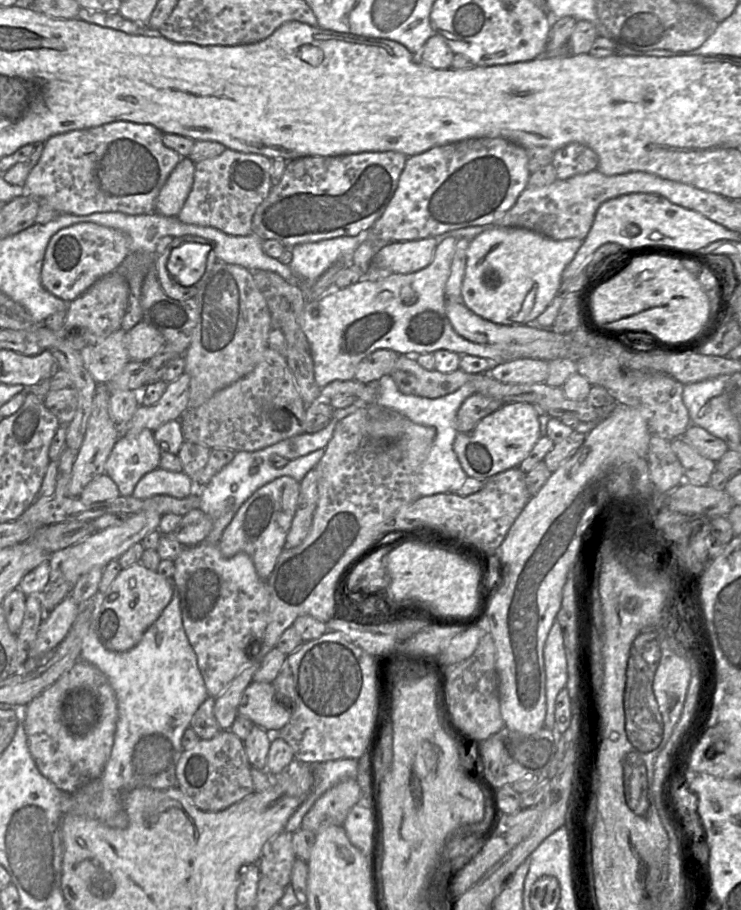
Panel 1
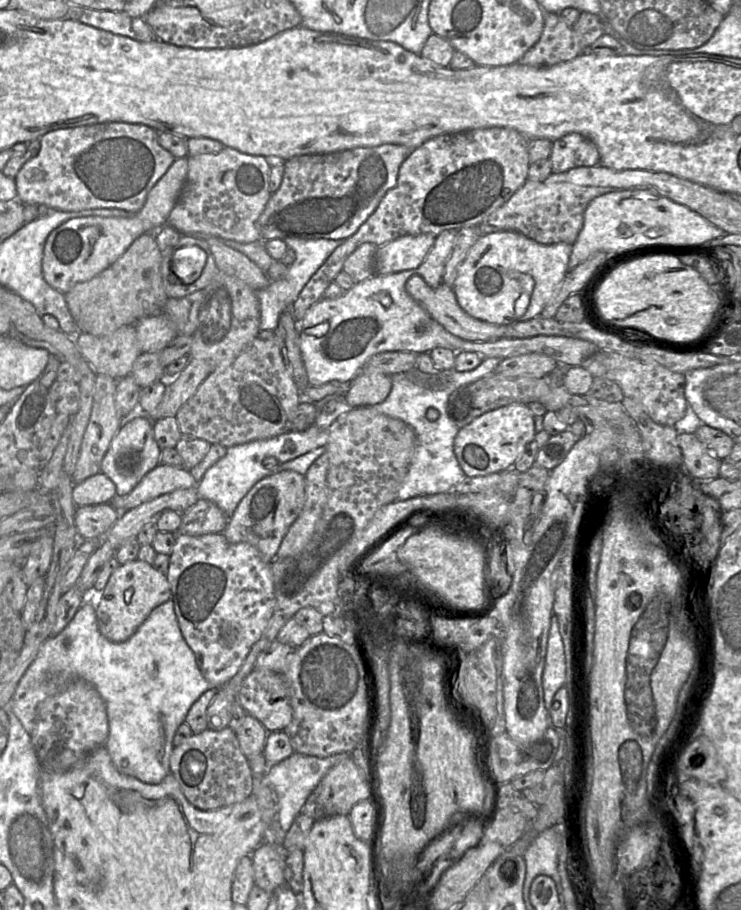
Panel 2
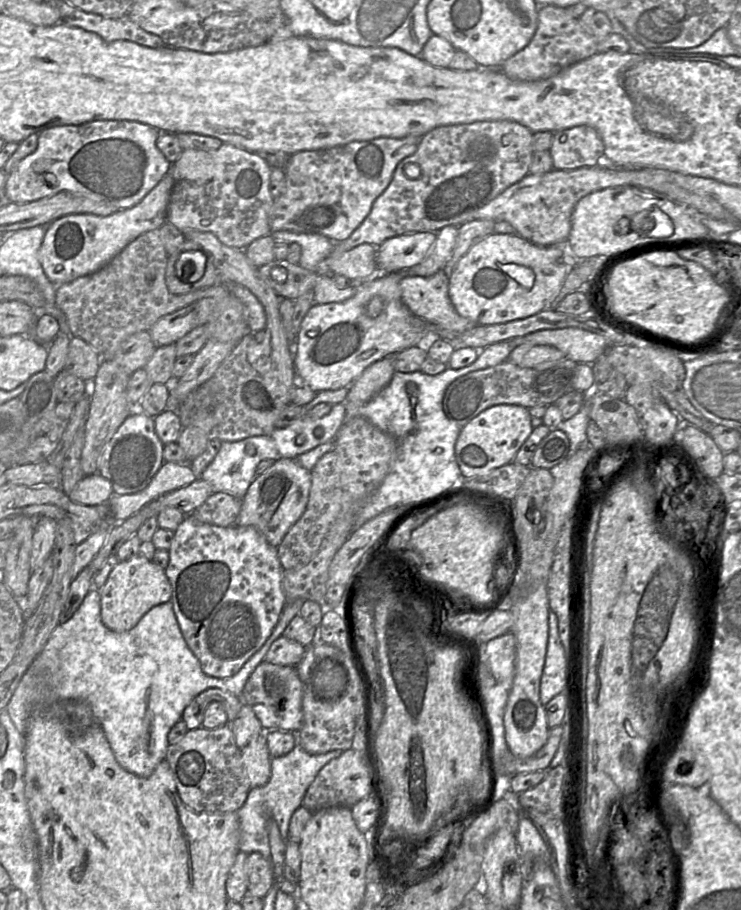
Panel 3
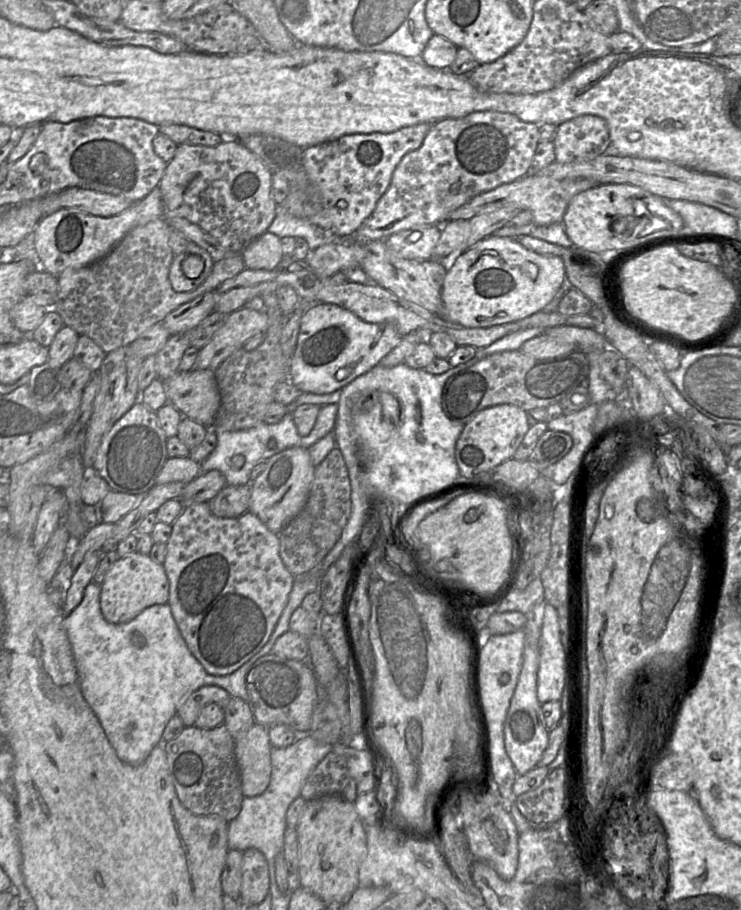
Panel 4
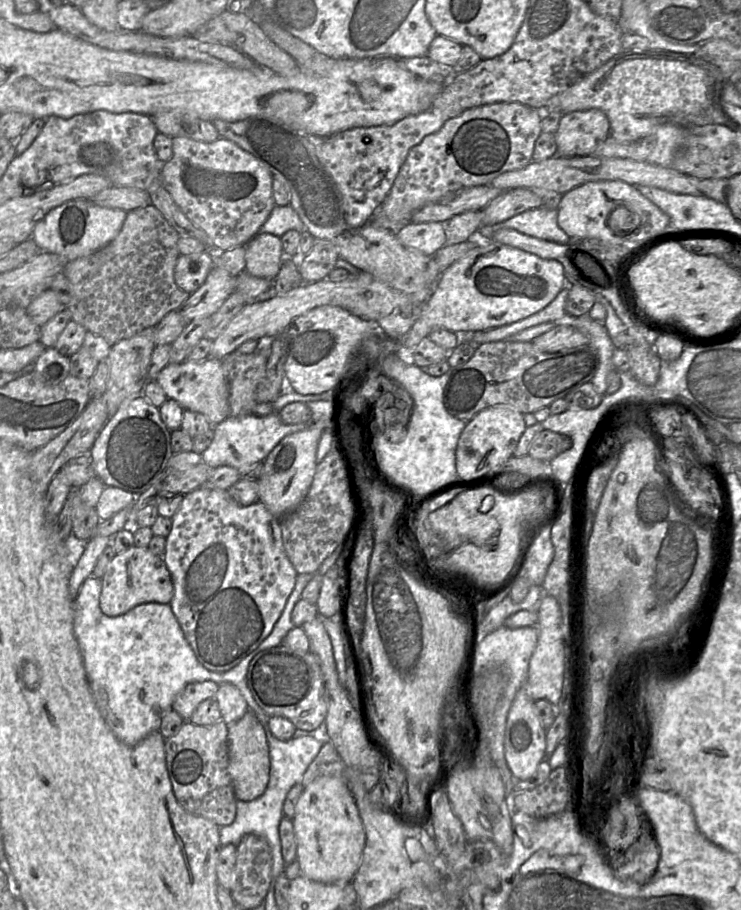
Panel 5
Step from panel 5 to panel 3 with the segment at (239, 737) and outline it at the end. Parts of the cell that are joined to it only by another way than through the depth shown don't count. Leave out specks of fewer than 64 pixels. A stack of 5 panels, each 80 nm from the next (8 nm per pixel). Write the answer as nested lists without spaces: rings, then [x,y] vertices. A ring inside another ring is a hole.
[[[266,733],[255,737],[241,749],[245,772],[251,788],[264,786],[271,776],[271,755],[268,750]]]

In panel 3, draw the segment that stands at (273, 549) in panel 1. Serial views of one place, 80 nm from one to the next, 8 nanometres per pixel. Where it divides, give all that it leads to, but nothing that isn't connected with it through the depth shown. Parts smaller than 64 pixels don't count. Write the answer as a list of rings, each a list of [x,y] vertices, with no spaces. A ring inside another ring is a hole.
[[[281,458],[251,483],[242,500],[242,506],[235,525],[252,526],[257,529],[273,547],[278,547],[291,527],[301,518],[308,504],[311,489],[311,471],[302,467],[296,459]]]

